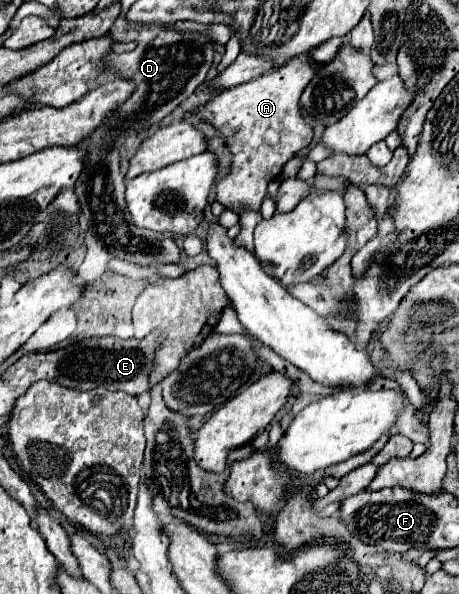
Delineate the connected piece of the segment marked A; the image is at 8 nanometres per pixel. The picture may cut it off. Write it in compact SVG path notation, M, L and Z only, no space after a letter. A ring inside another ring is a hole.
M294 57L284 67L272 69L244 85L222 91L186 117L188 121L198 117L200 121L210 123L222 135L226 147L232 153L230 173L216 183L216 199L222 205L234 209L236 213L240 207L260 209L268 183L282 173L282 167L298 151L310 145L314 131L306 121L302 125L298 101L314 73L316 69L306 57Z

